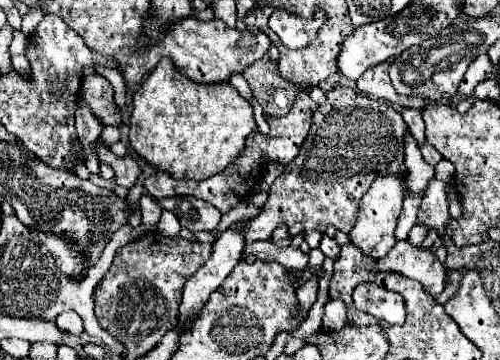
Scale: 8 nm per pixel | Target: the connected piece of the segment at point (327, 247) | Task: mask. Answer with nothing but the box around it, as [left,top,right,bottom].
[319,235,339,261]

